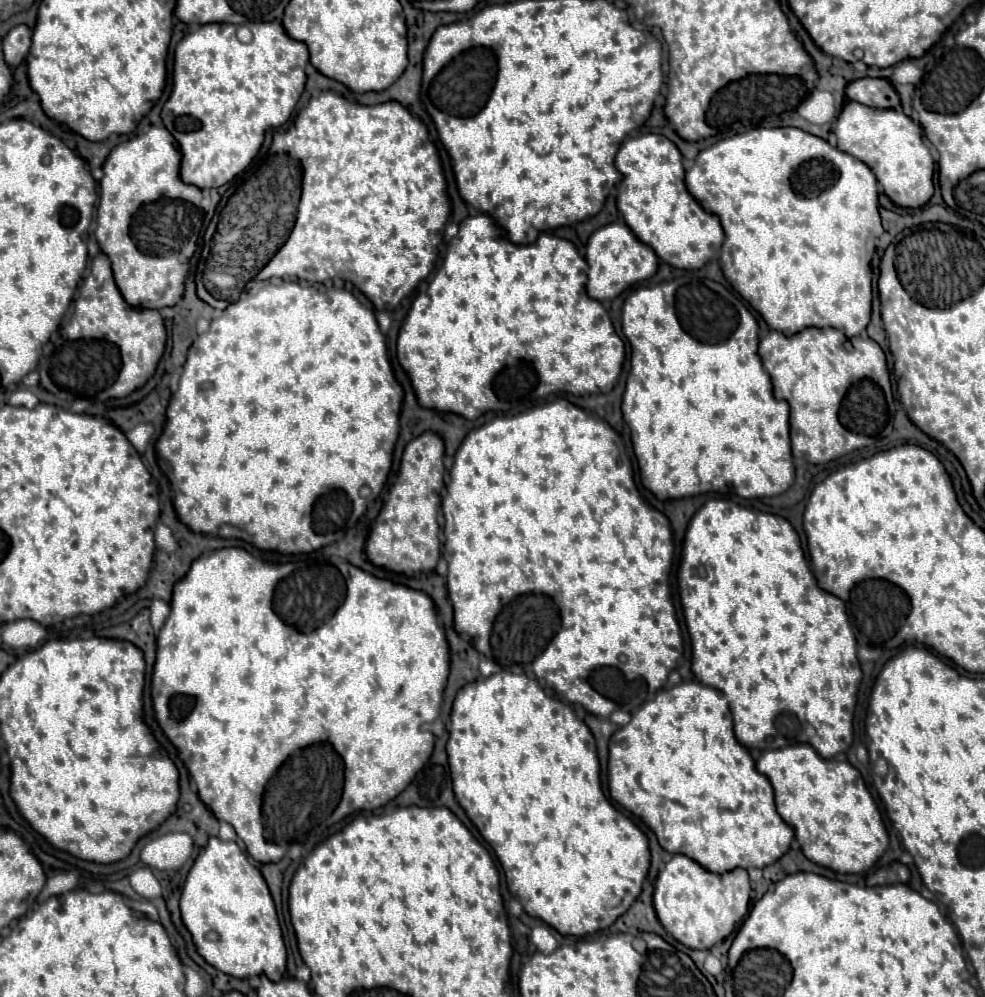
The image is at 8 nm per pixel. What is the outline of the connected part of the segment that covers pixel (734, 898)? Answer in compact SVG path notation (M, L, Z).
M674 855L666 863L666 867L660 871L654 885L654 909L656 909L658 921L676 941L680 941L690 949L710 949L712 945L728 937L736 927L736 923L746 915L748 899L750 899L750 881L744 869L734 869L724 875L714 875L702 869L696 861L688 859L686 855Z

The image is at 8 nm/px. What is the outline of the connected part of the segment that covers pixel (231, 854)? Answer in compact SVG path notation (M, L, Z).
M212 837L208 841L208 845L196 857L186 877L180 897L180 913L182 923L186 925L186 929L192 935L192 941L196 943L198 955L202 955L208 965L236 979L248 979L260 973L264 973L270 981L282 979L286 971L286 947L282 941L282 931L278 925L270 891L260 871L250 865L248 857L240 851L240 847L234 841L220 841L218 837Z

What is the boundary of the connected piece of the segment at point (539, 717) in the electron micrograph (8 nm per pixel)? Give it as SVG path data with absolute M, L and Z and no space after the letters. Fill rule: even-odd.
M500 671L492 677L480 679L474 685L464 685L452 703L450 713L450 739L446 745L448 763L450 763L450 777L452 777L452 789L456 795L456 801L466 811L474 827L480 831L484 841L494 849L498 861L502 863L506 883L510 893L520 901L524 911L536 919L542 919L550 927L554 927L560 935L576 935L582 937L594 931L606 929L622 915L626 909L634 903L634 899L642 891L642 883L646 879L648 867L650 867L650 851L648 851L648 839L640 831L640 827L628 819L622 811L618 811L600 791L600 763L596 755L596 741L584 721L580 721L570 705L564 705L558 699L552 699L544 693L544 689L526 675L516 675L510 671Z

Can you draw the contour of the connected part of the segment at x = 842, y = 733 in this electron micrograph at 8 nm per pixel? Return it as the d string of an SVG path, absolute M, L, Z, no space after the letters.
M710 499L702 505L700 511L692 517L686 529L684 537L684 549L682 549L682 573L678 575L680 585L680 601L684 609L686 627L692 639L692 673L702 685L714 687L724 693L724 697L730 703L730 711L734 717L734 735L736 739L748 747L748 749L780 749L788 745L806 743L818 751L824 759L832 759L838 753L844 753L852 743L852 719L854 719L854 705L856 705L856 691L862 679L860 663L856 659L856 639L850 629L844 603L826 591L822 591L816 585L816 579L812 577L808 563L804 559L800 539L792 525L778 517L768 515L754 509L740 507L734 501L728 499Z

